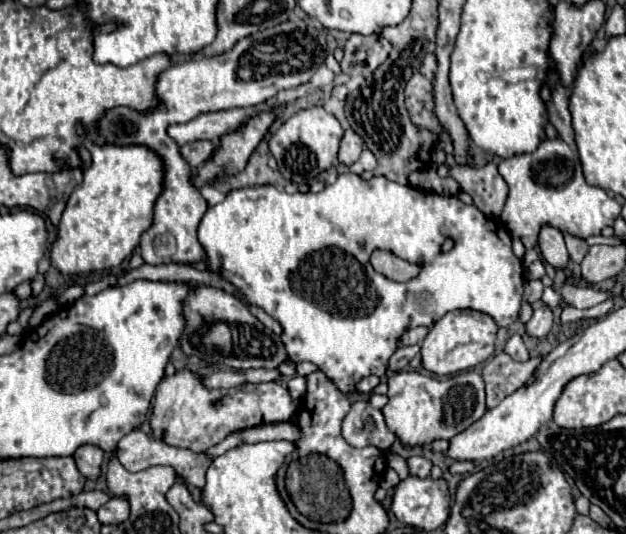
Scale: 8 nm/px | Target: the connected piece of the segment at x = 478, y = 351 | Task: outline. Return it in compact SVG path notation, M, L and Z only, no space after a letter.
M469 310L449 312L439 322L435 322L435 326L429 330L429 334L421 344L423 368L437 376L449 376L461 370L469 370L485 362L489 356L493 356L495 334L497 334L497 324L487 314L469 312Z

